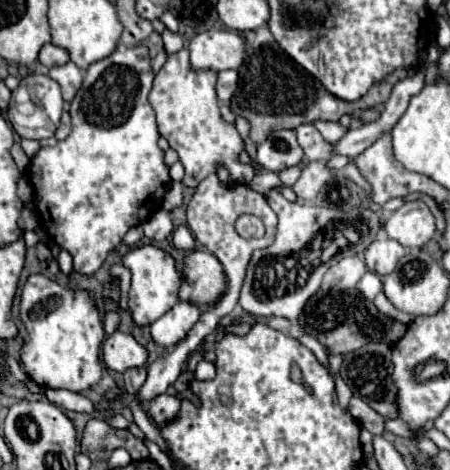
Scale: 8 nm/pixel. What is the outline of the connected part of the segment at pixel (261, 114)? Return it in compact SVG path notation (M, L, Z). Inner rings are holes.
M277 43L263 45L247 57L243 67L239 69L239 89L231 99L233 113L249 119L251 139L255 143L265 141L269 133L279 129L297 129L299 125L315 121L339 121L343 115L353 115L363 109L375 107L377 103L385 103L393 85L407 77L405 69L395 69L387 79L375 83L359 101L347 103L333 97L325 87L321 87L321 83L311 73L297 65L289 55L275 55L275 45Z

